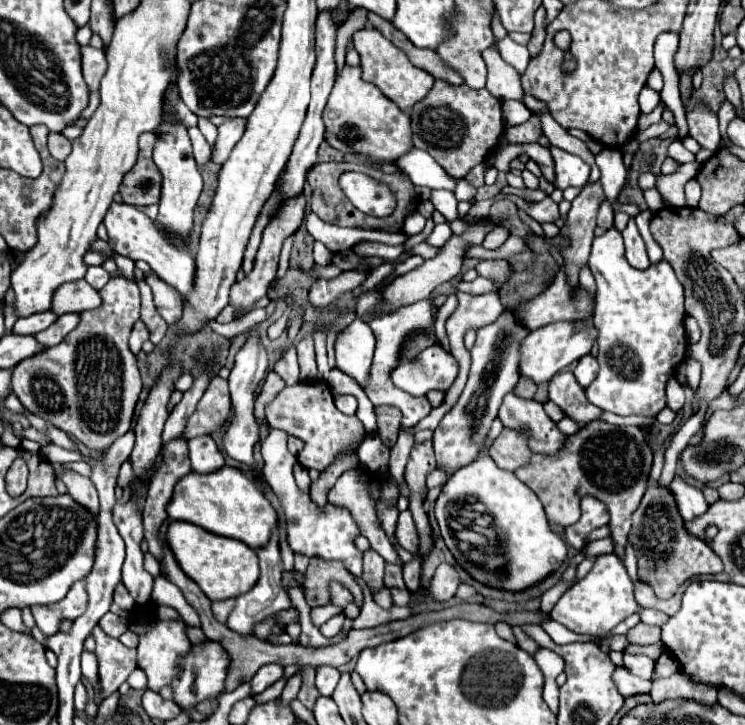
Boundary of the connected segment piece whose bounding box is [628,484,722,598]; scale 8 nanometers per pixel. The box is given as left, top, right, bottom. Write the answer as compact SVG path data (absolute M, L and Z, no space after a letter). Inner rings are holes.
M650 484L638 510L632 514L632 528L628 540L638 558L638 580L652 586L658 598L672 598L678 586L696 574L722 572L722 560L694 534L686 534L684 520L678 514L678 504L668 486Z

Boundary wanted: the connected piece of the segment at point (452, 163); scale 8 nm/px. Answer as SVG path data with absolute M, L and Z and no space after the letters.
M436 80L428 96L416 102L410 112L414 146L426 150L450 176L464 178L470 168L480 164L490 152L496 150L506 128L500 108L502 102L486 88L472 90L466 84L450 86L448 82Z

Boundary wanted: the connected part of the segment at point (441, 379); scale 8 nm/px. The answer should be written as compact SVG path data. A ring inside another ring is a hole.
M440 344L422 350L416 362L398 366L390 378L392 382L412 396L423 396L428 390L446 392L458 376L458 360Z

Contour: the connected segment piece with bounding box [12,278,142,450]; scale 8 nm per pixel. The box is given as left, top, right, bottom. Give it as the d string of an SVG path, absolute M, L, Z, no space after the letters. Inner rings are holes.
M112 278L100 296L102 306L82 312L78 326L58 346L18 362L12 370L12 390L26 410L94 450L108 448L130 430L142 388L136 356L128 346L132 326L140 318L138 284Z

